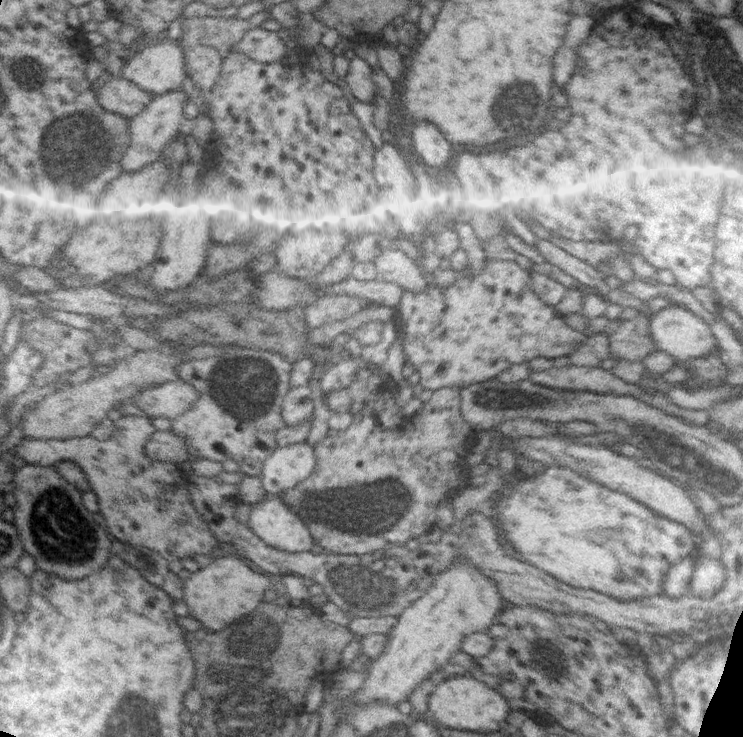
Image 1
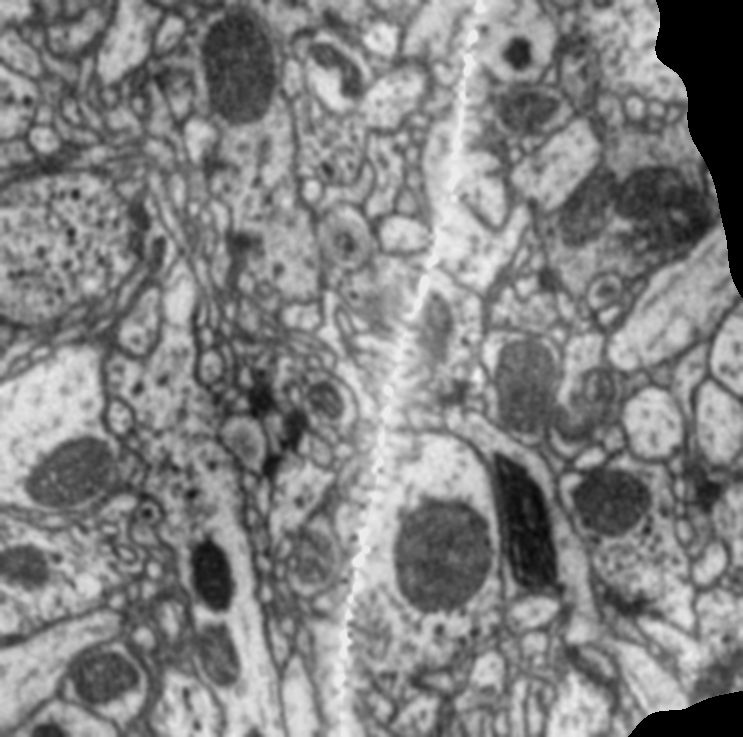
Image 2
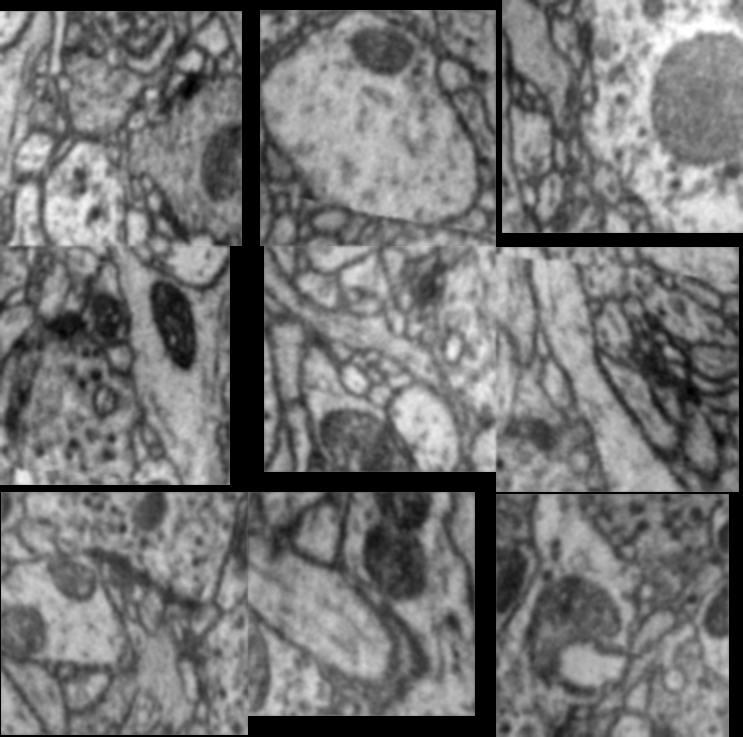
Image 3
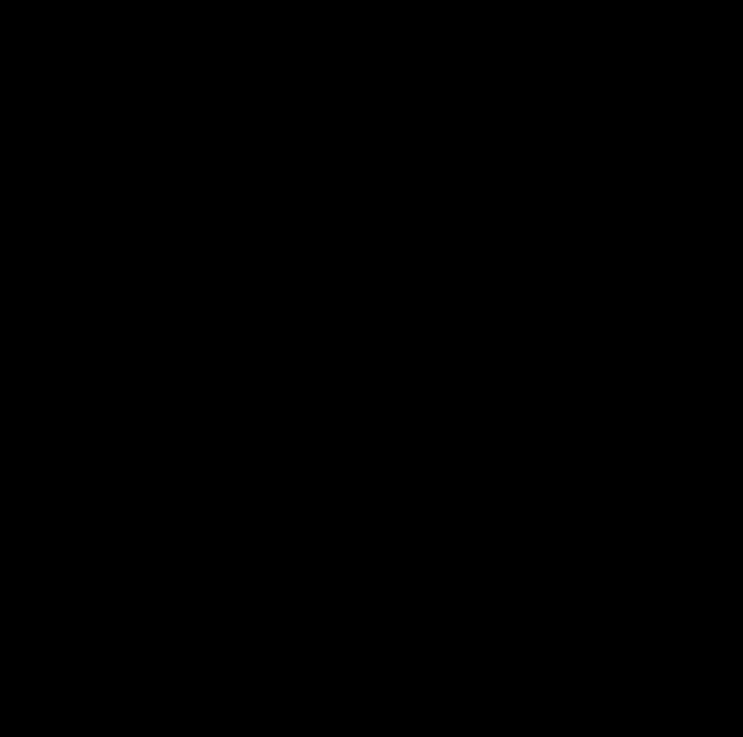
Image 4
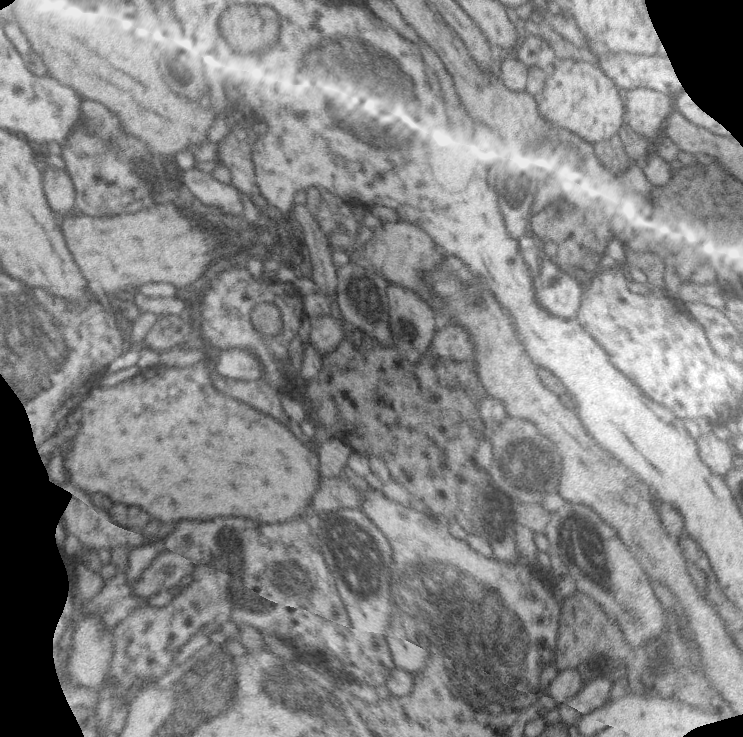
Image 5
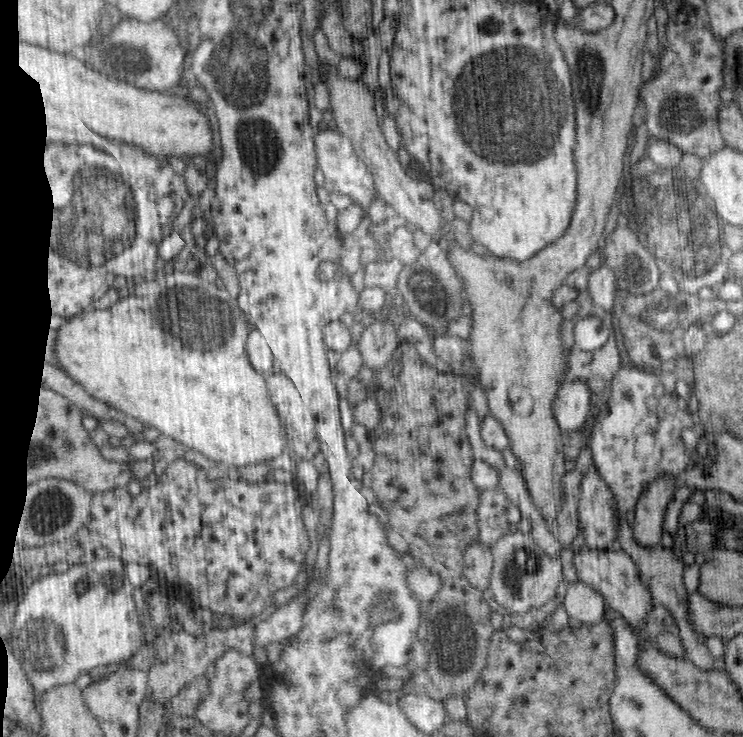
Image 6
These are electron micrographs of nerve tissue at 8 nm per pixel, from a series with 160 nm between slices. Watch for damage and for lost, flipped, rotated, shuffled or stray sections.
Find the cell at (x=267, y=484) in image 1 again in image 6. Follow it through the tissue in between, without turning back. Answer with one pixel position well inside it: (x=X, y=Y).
(x=573, y=405)

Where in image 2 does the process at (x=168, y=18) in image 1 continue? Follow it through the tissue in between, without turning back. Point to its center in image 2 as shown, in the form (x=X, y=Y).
(x=2, y=102)

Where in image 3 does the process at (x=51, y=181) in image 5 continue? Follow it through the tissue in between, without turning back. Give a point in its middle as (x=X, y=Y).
(x=319, y=535)

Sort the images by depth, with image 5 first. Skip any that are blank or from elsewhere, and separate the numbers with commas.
5, 3, 6, 2, 1

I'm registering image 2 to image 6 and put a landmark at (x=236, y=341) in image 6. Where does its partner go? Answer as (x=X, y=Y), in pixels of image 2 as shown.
(x=110, y=432)

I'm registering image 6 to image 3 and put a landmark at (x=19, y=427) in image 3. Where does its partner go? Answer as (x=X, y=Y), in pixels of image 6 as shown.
(x=368, y=426)

